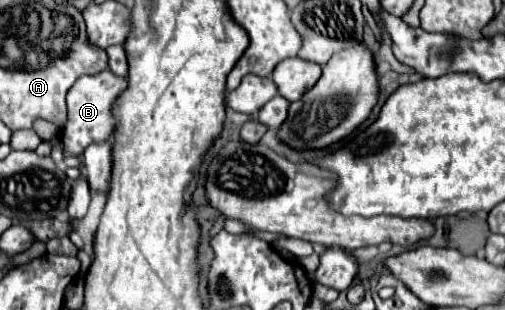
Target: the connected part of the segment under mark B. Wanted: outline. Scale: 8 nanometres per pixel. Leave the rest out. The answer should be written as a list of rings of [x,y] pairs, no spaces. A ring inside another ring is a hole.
[[[110,70],[76,80],[76,84],[68,90],[68,96],[66,96],[68,120],[64,124],[64,130],[60,132],[60,138],[64,144],[64,156],[82,156],[86,146],[94,142],[106,142],[110,138],[114,130],[114,118],[110,112],[112,102],[126,90],[126,86],[128,86],[126,78],[114,76]]]

